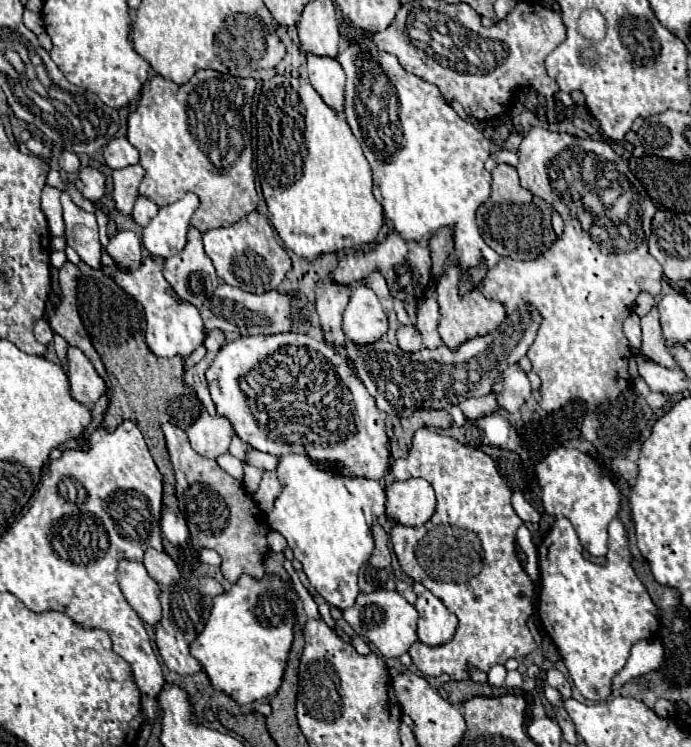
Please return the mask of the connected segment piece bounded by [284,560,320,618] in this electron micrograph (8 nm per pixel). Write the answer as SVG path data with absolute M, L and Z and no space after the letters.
M286 560L284 562L284 568L286 568L286 572L290 574L290 578L292 578L292 586L294 586L294 590L296 590L296 594L300 596L300 600L302 600L302 606L304 606L304 612L306 612L306 616L308 618L320 618L320 614L318 614L318 606L316 606L316 602L312 600L312 596L310 596L310 592L304 588L304 584L300 582L300 578L298 578L298 574L294 572L294 568L292 568L292 564Z

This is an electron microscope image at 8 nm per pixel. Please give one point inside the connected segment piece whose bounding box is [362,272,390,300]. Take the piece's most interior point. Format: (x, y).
(375, 281)

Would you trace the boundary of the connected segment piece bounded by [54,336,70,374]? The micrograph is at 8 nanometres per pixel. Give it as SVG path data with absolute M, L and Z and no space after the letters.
M56 336L54 338L54 346L56 346L56 354L58 354L58 358L60 358L60 364L62 364L62 368L64 368L64 372L68 374L68 360L66 360L66 356L68 356L68 342L64 340L64 338L60 338L60 336Z

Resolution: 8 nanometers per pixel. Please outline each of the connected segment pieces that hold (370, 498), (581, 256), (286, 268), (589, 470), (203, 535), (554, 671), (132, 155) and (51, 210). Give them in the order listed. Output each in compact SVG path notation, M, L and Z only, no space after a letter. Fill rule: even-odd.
M302 454L282 456L276 468L276 474L282 484L282 494L276 498L274 510L268 514L270 528L274 528L286 538L288 546L294 552L294 558L302 562L310 584L318 590L318 594L328 604L338 608L352 606L356 596L360 594L358 570L374 550L372 522L384 512L384 502L386 502L384 488L376 480L344 478L344 476L332 474L330 470L322 470L314 462L310 462L308 456L302 456Z
M532 128L518 148L520 164L518 176L520 184L530 190L532 194L544 198L552 204L554 210L564 220L564 236L558 236L556 242L542 254L542 258L534 262L518 262L502 258L494 268L488 270L484 280L484 296L498 300L506 306L506 312L512 314L520 304L530 302L534 304L544 322L536 334L534 344L528 350L528 358L532 360L532 370L540 376L542 386L542 408L548 412L558 410L564 402L570 400L584 400L588 404L600 404L608 398L622 394L628 384L628 360L632 356L628 340L624 338L622 324L632 314L632 306L636 296L646 290L650 294L660 292L662 282L662 268L660 264L648 254L646 244L646 226L650 226L652 216L656 212L648 192L638 182L638 178L630 172L628 162L618 156L606 142L598 142L592 138L578 138L562 132L550 132L546 128ZM614 188L622 194L632 194L630 212L624 216L624 222L610 218L610 208L604 206L600 192Z
M258 210L250 212L248 216L244 216L244 220L238 220L232 226L208 230L204 234L204 250L210 256L218 278L222 278L230 286L242 288L252 294L264 294L278 288L278 284L292 270L292 260L274 238L270 220Z
M556 448L548 452L536 464L536 480L540 484L540 498L544 510L556 520L560 516L568 518L576 528L576 534L592 556L602 558L608 552L608 524L618 518L620 510L620 490L612 482L610 472L602 468L592 456L580 450Z
M164 424L162 432L166 436L166 446L176 472L176 498L180 512L186 518L192 544L196 548L216 550L222 556L220 570L230 584L236 584L242 574L260 580L264 576L262 560L268 552L266 516L246 494L240 480L234 480L230 474L226 474L216 460L202 458L192 450L184 430L174 424Z
M550 668L550 670L546 672L546 682L548 682L550 686L558 688L564 696L570 696L570 682L566 680L566 676L564 676L558 668Z
M114 138L104 146L104 160L112 170L126 168L130 164L138 164L138 150L126 138Z
M44 186L42 192L42 212L48 220L48 228L54 236L64 234L64 220L62 220L62 206L60 206L60 190L54 186Z

